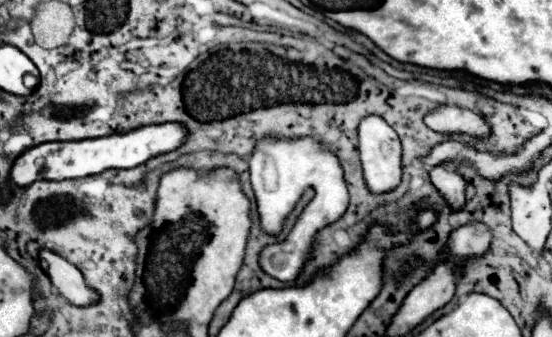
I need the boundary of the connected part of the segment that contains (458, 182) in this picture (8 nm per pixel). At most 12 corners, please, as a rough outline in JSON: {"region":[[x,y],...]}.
{"region":[[451,162],[431,168],[431,184],[451,210],[465,206],[465,180]]}

